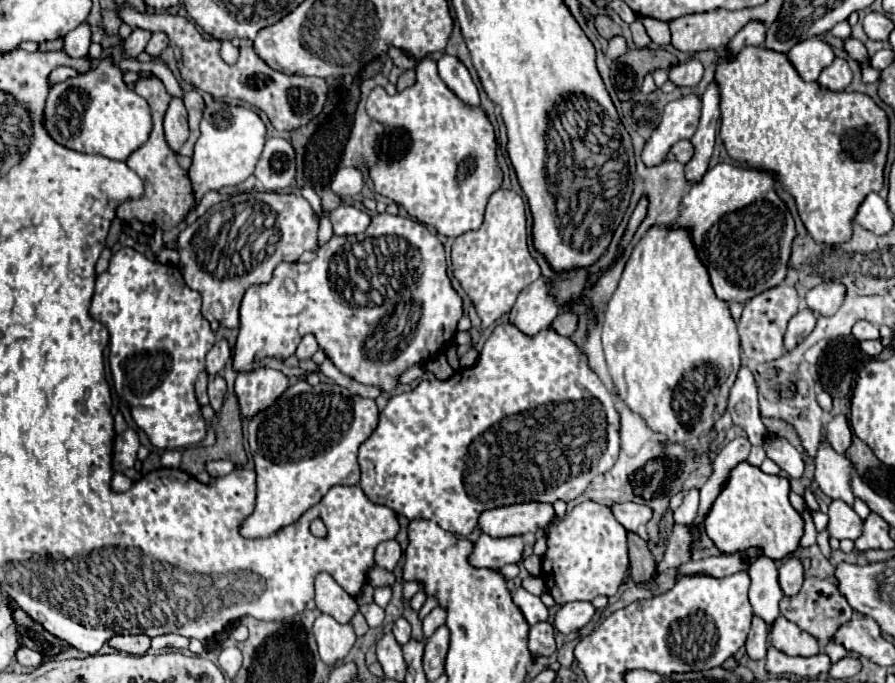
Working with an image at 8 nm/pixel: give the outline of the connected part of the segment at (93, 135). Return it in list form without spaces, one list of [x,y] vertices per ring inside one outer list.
[[[107,55],[95,69],[53,85],[45,105],[45,127],[49,135],[67,149],[125,161],[149,139],[151,111],[147,101],[125,85],[123,75],[113,55]]]

